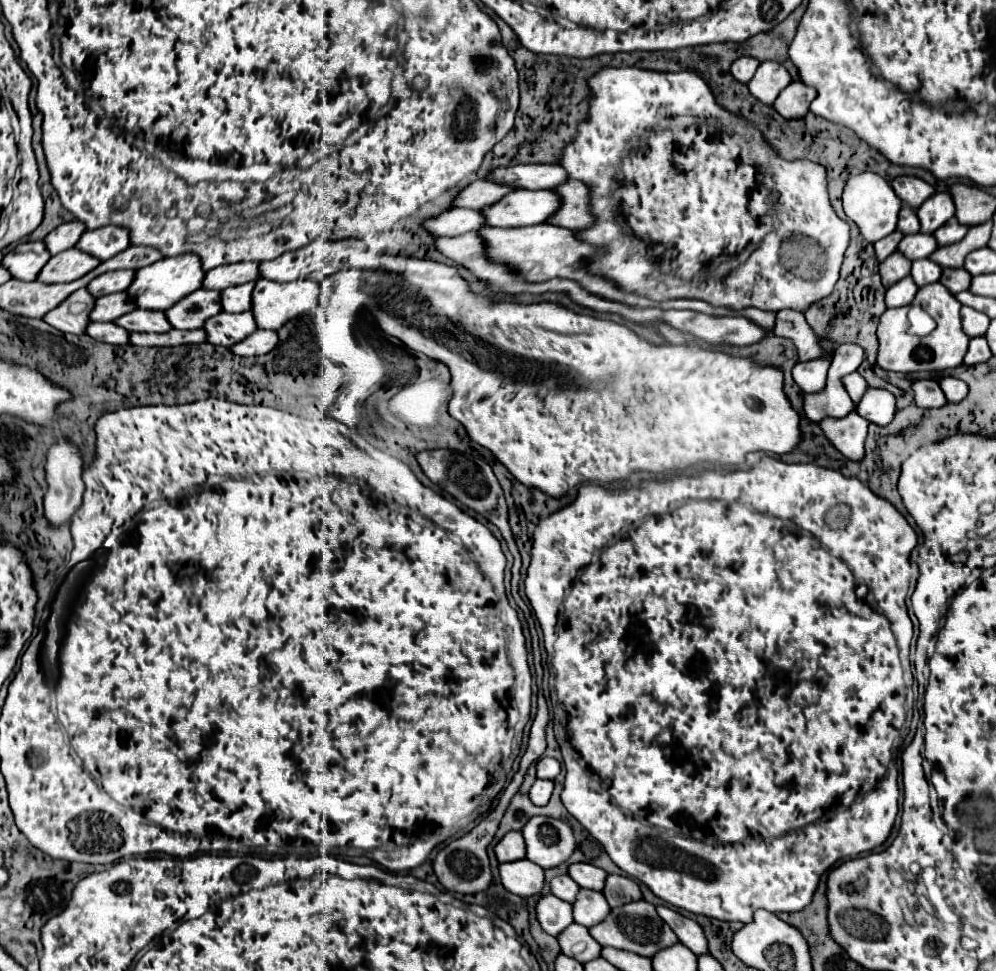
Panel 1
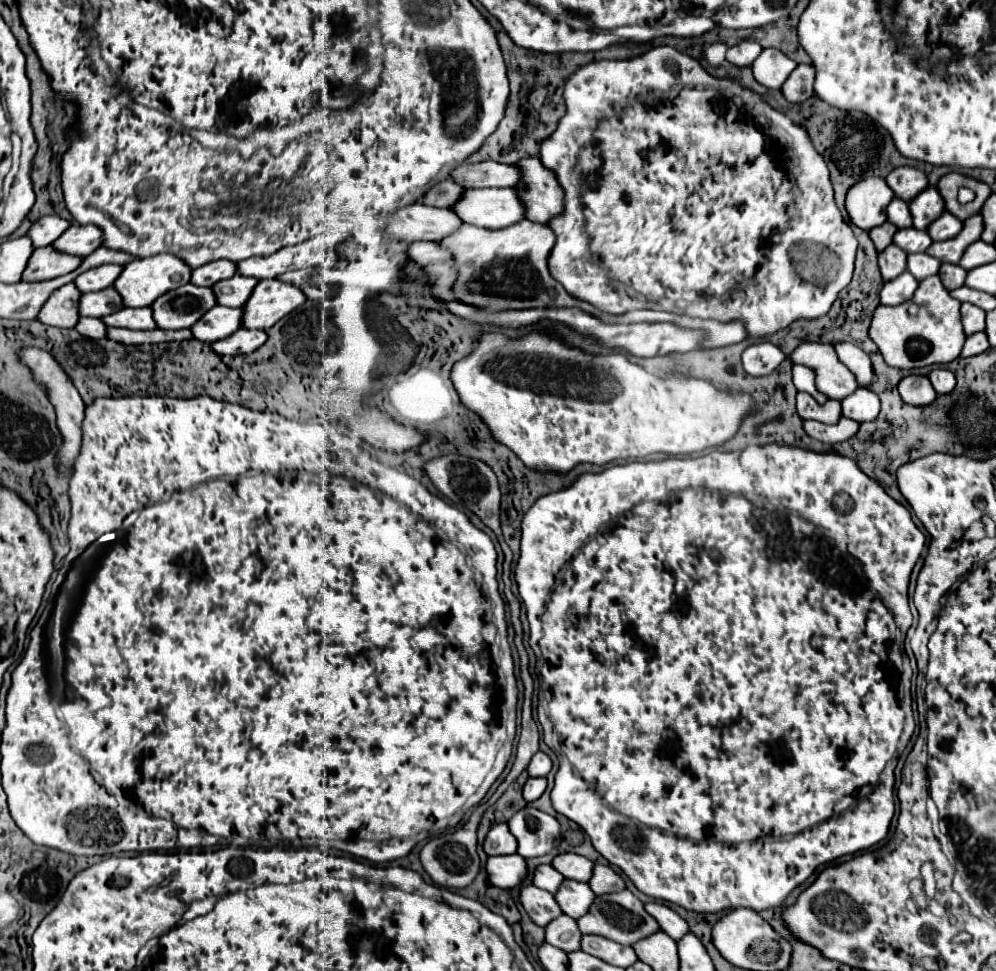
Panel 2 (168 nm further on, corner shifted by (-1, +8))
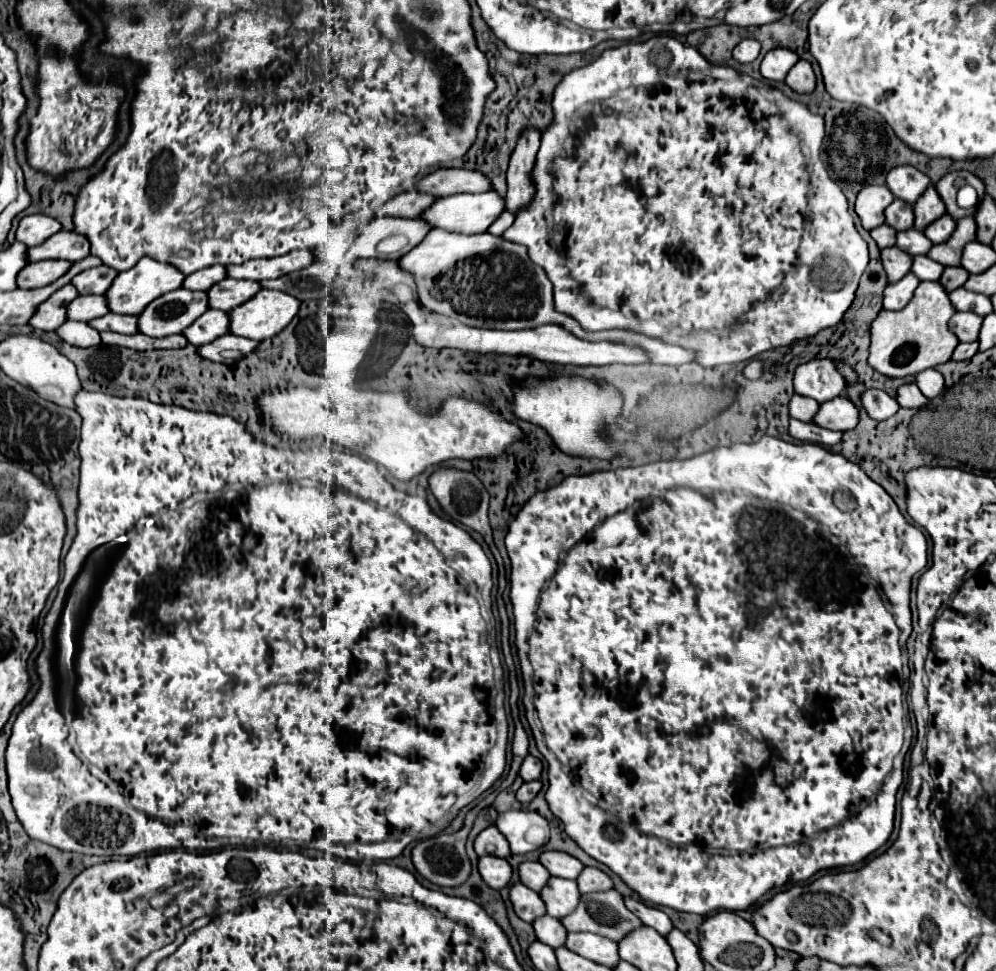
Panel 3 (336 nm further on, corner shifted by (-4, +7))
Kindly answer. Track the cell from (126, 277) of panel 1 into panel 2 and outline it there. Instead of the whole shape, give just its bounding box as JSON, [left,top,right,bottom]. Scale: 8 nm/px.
[75,264,123,292]

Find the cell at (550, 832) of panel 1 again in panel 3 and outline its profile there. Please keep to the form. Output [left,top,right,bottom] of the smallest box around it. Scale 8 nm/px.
[496,811,548,855]

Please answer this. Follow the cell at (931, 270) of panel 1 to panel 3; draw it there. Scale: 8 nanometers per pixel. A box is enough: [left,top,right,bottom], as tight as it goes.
[912,255,944,281]

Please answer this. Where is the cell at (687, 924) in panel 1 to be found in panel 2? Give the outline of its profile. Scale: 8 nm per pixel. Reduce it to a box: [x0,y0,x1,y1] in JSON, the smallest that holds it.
[645,902,689,940]

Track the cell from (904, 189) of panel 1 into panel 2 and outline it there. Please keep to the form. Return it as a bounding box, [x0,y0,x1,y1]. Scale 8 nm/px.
[885,166,929,202]

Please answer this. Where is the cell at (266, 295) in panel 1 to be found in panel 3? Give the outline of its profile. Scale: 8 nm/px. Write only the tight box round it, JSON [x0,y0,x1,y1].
[230,289,300,341]

